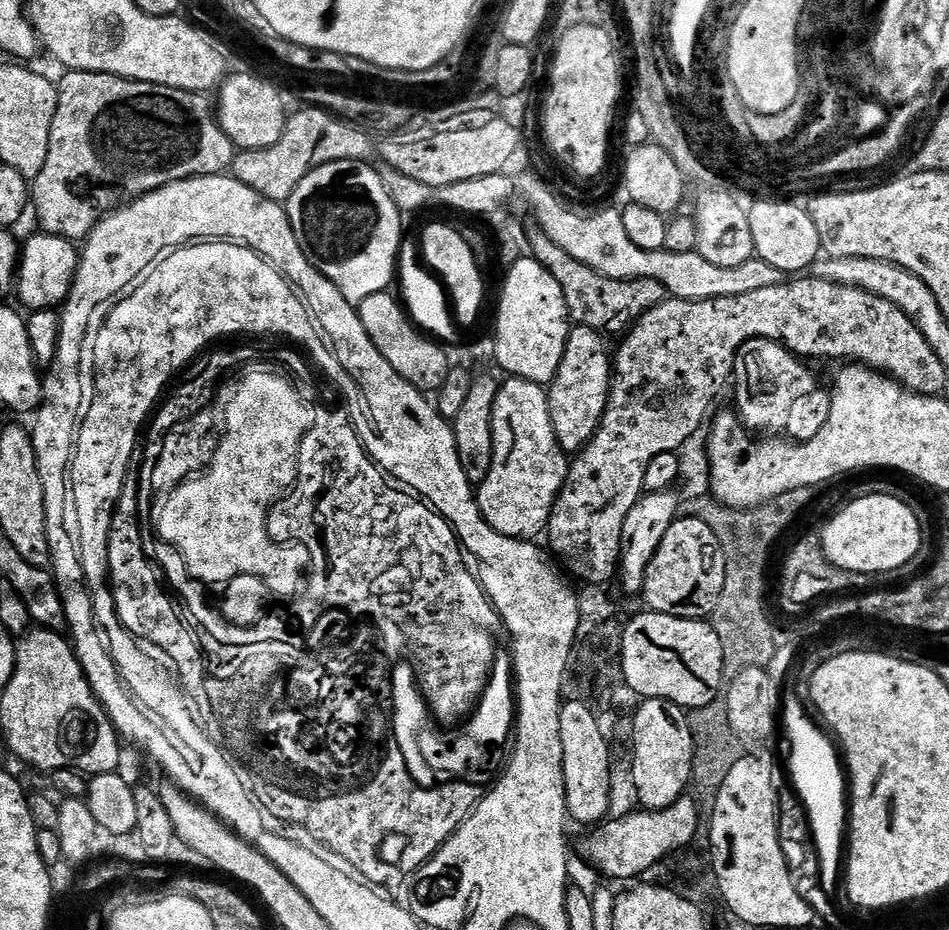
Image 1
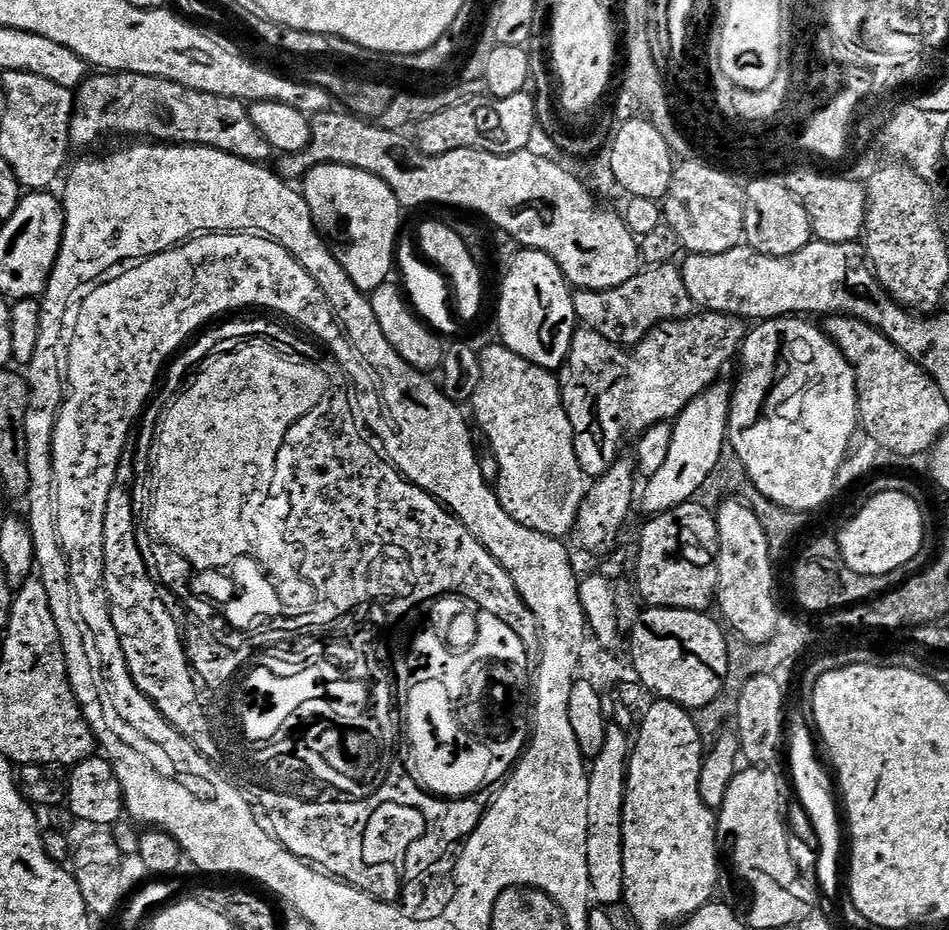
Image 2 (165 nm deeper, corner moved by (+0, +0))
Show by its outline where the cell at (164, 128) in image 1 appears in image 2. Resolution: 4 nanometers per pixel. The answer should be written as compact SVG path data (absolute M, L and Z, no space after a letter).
M114 72L89 75L74 96L71 147L88 148L98 143L100 136L116 135L147 138L162 144L197 144L229 152L252 164L267 165L268 159L274 156L270 142L266 142L262 130L254 126L249 105L243 100L206 94L173 80L146 74Z

